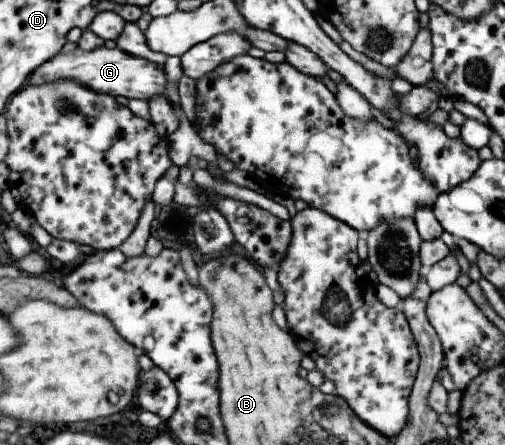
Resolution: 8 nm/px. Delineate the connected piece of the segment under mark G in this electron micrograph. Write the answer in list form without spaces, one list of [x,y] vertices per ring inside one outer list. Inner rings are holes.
[[[106,46],[89,52],[79,47],[69,52],[58,52],[50,60],[41,63],[31,73],[28,84],[41,86],[58,80],[72,80],[88,89],[93,89],[96,93],[145,102],[158,94],[165,95],[167,82],[163,67],[158,67],[145,59],[134,57],[117,47],[109,49]]]

